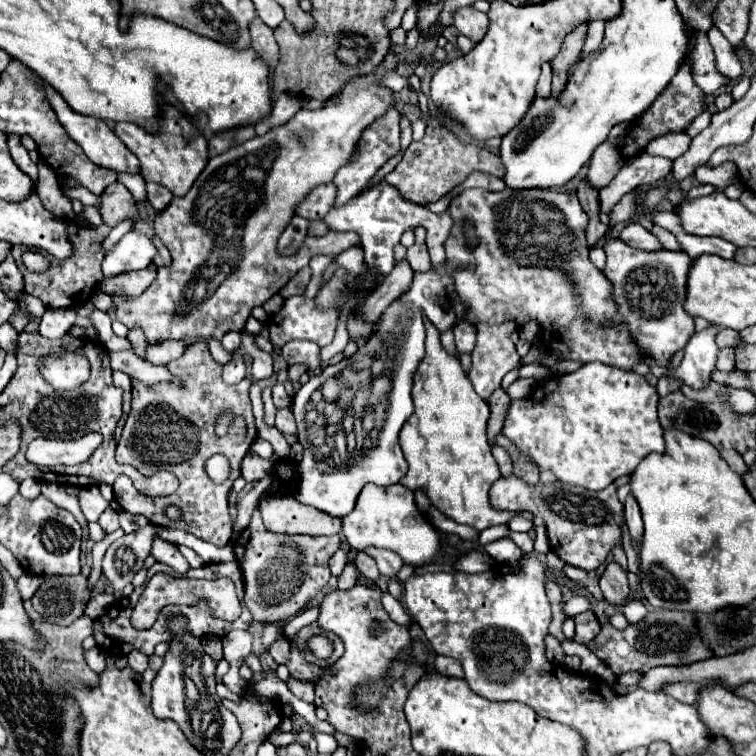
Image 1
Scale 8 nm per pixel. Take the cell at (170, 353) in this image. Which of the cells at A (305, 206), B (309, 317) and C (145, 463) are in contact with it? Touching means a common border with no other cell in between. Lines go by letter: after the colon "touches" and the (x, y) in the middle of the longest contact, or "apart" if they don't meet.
A: apart
B: apart
C: touches (179, 357)

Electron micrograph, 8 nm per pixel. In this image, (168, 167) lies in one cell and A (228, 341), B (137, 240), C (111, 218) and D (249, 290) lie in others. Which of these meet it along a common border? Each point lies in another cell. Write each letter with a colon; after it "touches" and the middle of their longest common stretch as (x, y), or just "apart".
A: apart
B: apart
C: apart
D: touches (194, 180)

